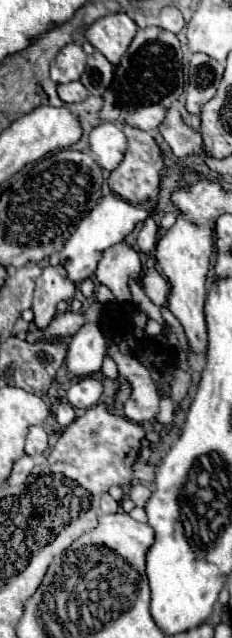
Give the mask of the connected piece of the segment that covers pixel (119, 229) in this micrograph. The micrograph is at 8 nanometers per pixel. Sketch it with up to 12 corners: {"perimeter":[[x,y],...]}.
{"perimeter":[[101,196],[59,252],[81,284],[101,254],[123,242],[147,210]]}

